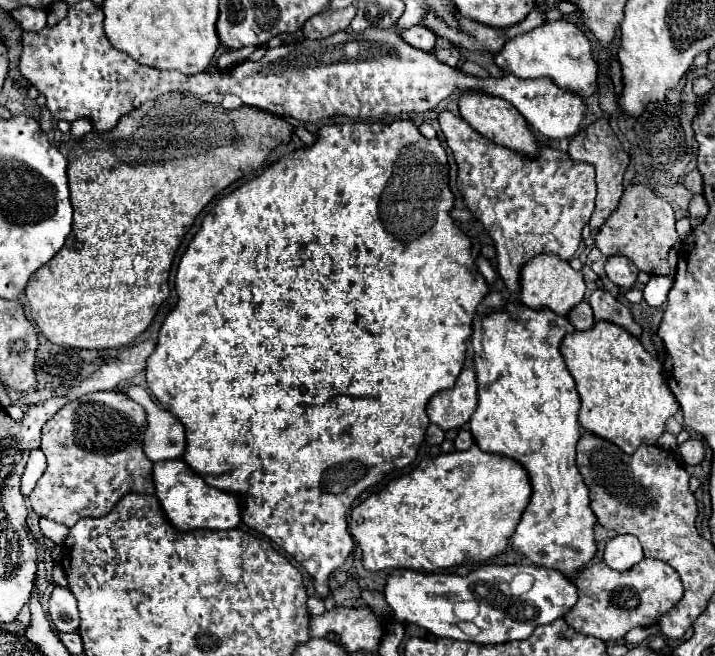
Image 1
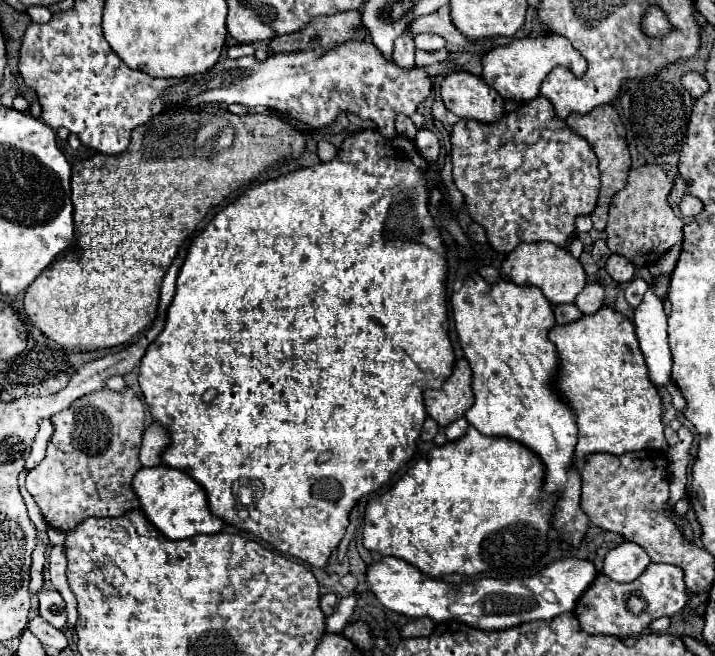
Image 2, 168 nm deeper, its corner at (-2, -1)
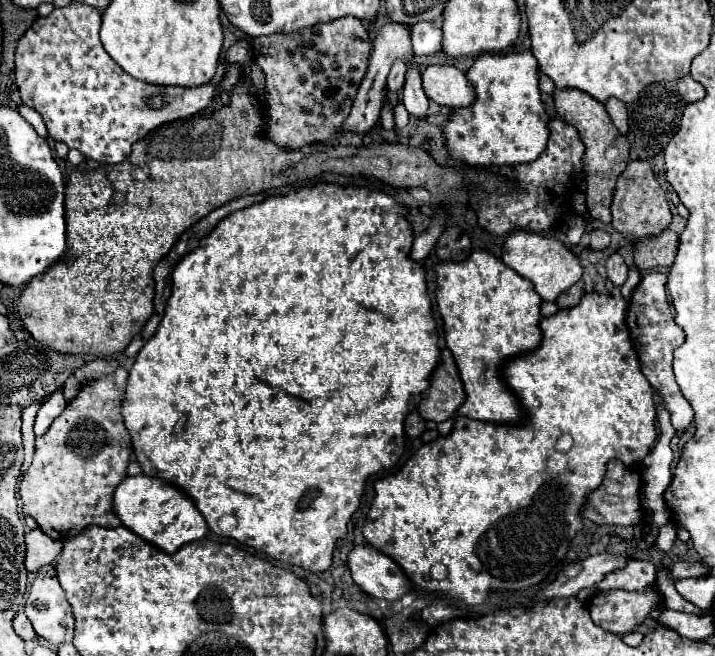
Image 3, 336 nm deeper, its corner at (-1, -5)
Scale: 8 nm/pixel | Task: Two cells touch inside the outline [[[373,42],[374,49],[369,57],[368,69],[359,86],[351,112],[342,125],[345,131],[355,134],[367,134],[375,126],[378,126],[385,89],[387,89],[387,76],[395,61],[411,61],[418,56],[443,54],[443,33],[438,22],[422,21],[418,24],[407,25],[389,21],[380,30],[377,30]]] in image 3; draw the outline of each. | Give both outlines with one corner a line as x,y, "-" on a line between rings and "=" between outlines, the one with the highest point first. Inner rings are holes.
392,21
384,24
380,30
377,30
376,37
373,40
373,51
369,57
369,65
364,75
364,79
359,86
351,112
342,127
345,131
352,133
367,134
375,126
378,126
380,113
387,89
387,76
395,61
411,61
415,59
415,53
412,47
412,28
411,25
398,24
=
422,21
411,28
415,57
443,54
443,33
438,22

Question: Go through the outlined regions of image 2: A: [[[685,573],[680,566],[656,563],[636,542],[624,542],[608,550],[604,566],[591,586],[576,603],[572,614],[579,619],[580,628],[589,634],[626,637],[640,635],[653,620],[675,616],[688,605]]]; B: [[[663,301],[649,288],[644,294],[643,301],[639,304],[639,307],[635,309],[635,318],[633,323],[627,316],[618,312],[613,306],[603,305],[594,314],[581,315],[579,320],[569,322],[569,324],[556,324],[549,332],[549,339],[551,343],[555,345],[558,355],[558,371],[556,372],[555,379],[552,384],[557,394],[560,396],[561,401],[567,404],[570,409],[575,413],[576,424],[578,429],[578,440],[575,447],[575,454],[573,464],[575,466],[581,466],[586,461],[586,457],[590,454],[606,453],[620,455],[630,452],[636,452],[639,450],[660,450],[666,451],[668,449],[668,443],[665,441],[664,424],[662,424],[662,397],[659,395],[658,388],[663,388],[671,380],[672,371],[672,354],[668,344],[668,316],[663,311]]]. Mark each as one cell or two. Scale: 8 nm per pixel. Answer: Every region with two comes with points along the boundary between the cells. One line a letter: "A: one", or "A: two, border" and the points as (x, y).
A: two, border (651, 560), (648, 566), (629, 582), (615, 581), (601, 571)
B: two, border (633, 322), (648, 377), (657, 388)

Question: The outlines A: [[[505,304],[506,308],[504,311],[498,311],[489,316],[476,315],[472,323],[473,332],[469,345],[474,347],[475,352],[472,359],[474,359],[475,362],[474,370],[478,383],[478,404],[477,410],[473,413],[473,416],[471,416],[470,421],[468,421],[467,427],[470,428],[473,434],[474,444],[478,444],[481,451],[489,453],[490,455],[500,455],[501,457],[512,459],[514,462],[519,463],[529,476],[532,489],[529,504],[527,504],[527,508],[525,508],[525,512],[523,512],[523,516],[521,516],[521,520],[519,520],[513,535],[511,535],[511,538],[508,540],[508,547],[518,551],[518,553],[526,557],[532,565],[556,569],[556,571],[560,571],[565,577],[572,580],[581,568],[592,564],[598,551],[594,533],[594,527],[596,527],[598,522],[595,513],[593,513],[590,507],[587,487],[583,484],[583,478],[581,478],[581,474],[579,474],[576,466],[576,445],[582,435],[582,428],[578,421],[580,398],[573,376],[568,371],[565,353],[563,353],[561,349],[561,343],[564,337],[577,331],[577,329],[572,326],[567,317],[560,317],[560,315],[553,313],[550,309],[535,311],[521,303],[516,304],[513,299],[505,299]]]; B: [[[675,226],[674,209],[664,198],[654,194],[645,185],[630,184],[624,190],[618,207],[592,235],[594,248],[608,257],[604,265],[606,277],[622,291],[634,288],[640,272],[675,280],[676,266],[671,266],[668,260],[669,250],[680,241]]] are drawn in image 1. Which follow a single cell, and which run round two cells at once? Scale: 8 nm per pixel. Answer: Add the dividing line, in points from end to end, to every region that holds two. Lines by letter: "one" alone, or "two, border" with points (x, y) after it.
A: one
B: two, border (608, 258), (614, 255), (624, 255), (634, 264), (639, 272)

